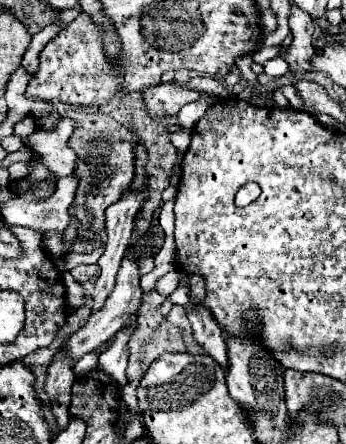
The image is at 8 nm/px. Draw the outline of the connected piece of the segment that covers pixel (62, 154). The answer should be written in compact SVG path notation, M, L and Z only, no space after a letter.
M63 117L63 121L59 121L53 131L49 131L49 133L37 131L27 137L27 141L31 141L29 145L39 153L39 157L45 161L45 165L43 163L29 165L29 175L17 183L19 189L25 189L29 185L29 181L47 179L53 173L57 177L73 175L77 156L67 144L73 131L75 131L75 121Z

